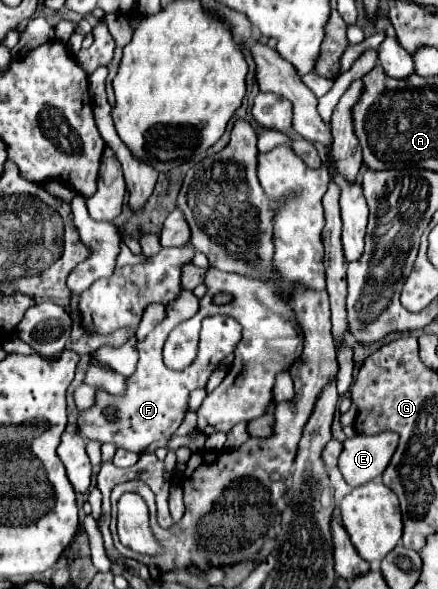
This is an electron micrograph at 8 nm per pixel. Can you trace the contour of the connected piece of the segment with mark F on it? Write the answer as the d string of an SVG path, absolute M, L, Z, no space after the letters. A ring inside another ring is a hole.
M183 290L179 294L179 300L167 304L167 318L155 328L155 332L147 336L147 340L137 344L139 362L135 374L127 378L125 396L113 396L105 390L97 390L95 406L79 414L79 428L85 438L99 440L101 444L113 442L117 444L117 448L125 448L137 454L151 450L153 446L165 444L171 438L171 434L179 428L179 424L185 418L185 402L189 398L189 392L195 388L205 388L213 370L221 364L223 358L235 352L235 346L241 340L241 328L234 318L225 315L209 316L202 321L199 354L195 362L181 372L169 370L161 360L163 342L177 324L195 316L197 310L199 310L199 298L189 290ZM107 408L115 408L113 420L107 418Z

